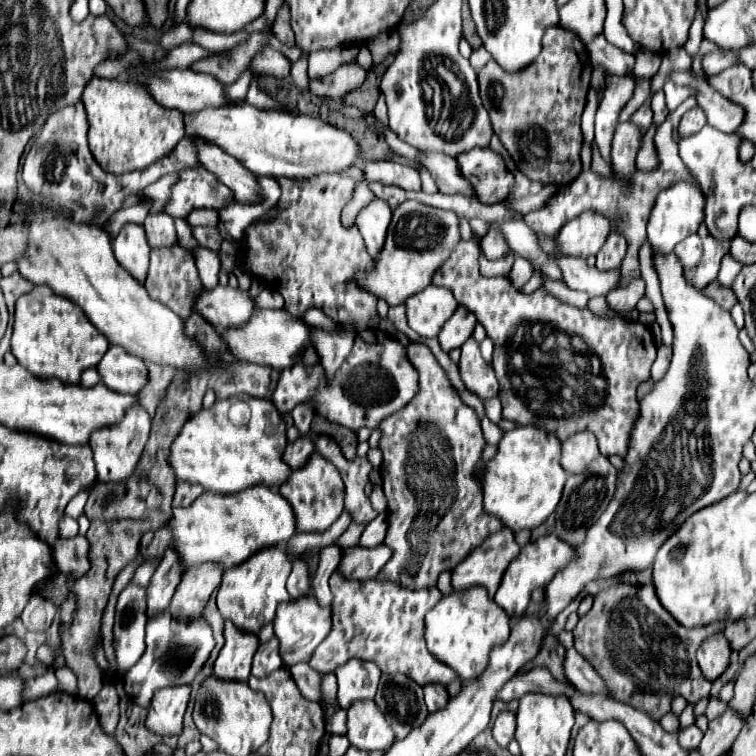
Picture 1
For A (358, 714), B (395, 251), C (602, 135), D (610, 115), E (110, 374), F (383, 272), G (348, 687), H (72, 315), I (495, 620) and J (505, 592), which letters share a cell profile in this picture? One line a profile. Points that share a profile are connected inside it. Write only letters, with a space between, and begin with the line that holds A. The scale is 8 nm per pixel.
A
B F
C D
E
G
H
I
J

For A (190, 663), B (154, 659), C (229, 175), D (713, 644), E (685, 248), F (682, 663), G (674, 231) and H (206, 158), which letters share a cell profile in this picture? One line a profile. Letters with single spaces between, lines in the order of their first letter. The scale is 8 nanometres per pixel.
A B
C H
D
E
F
G

